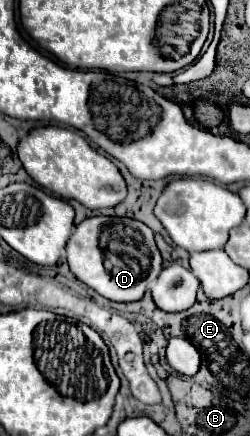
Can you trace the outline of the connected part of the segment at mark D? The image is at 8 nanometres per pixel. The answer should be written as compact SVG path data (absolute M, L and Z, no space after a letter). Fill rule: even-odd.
M90 217L72 233L68 245L68 265L76 279L110 301L138 301L162 269L160 251L154 245L154 233L132 219Z

